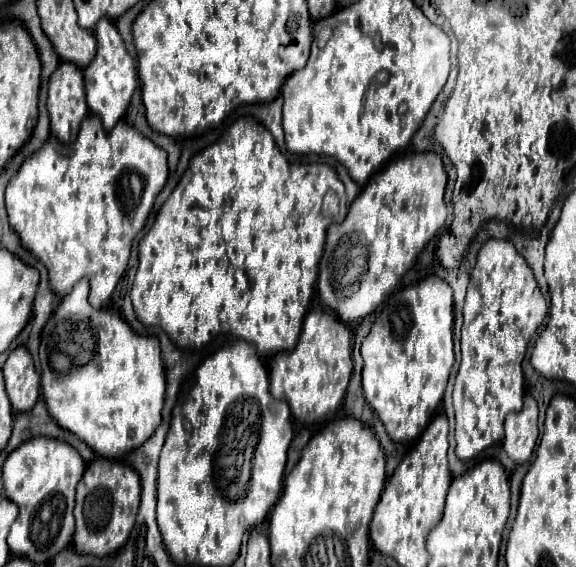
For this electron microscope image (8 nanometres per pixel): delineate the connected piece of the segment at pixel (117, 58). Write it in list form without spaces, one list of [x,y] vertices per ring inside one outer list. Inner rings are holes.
[[[100,18],[96,28],[96,56],[90,62],[88,68],[84,68],[84,88],[86,88],[86,104],[92,114],[96,114],[104,128],[114,128],[114,124],[124,116],[128,102],[132,98],[132,92],[138,86],[138,74],[136,64],[132,56],[126,52],[124,42],[116,30],[116,24],[108,18]]]

